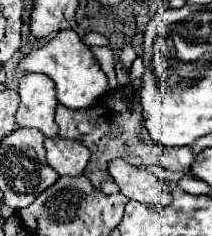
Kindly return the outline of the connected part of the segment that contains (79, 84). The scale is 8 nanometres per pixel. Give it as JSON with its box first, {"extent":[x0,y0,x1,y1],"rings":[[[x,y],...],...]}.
{"extent":[20,30,108,108],"rings":[[[62,30],[52,36],[42,48],[32,50],[28,56],[20,60],[20,70],[24,72],[42,72],[50,76],[56,84],[56,98],[66,108],[88,108],[92,106],[108,88],[108,80],[92,50],[78,38],[74,30]]]}

